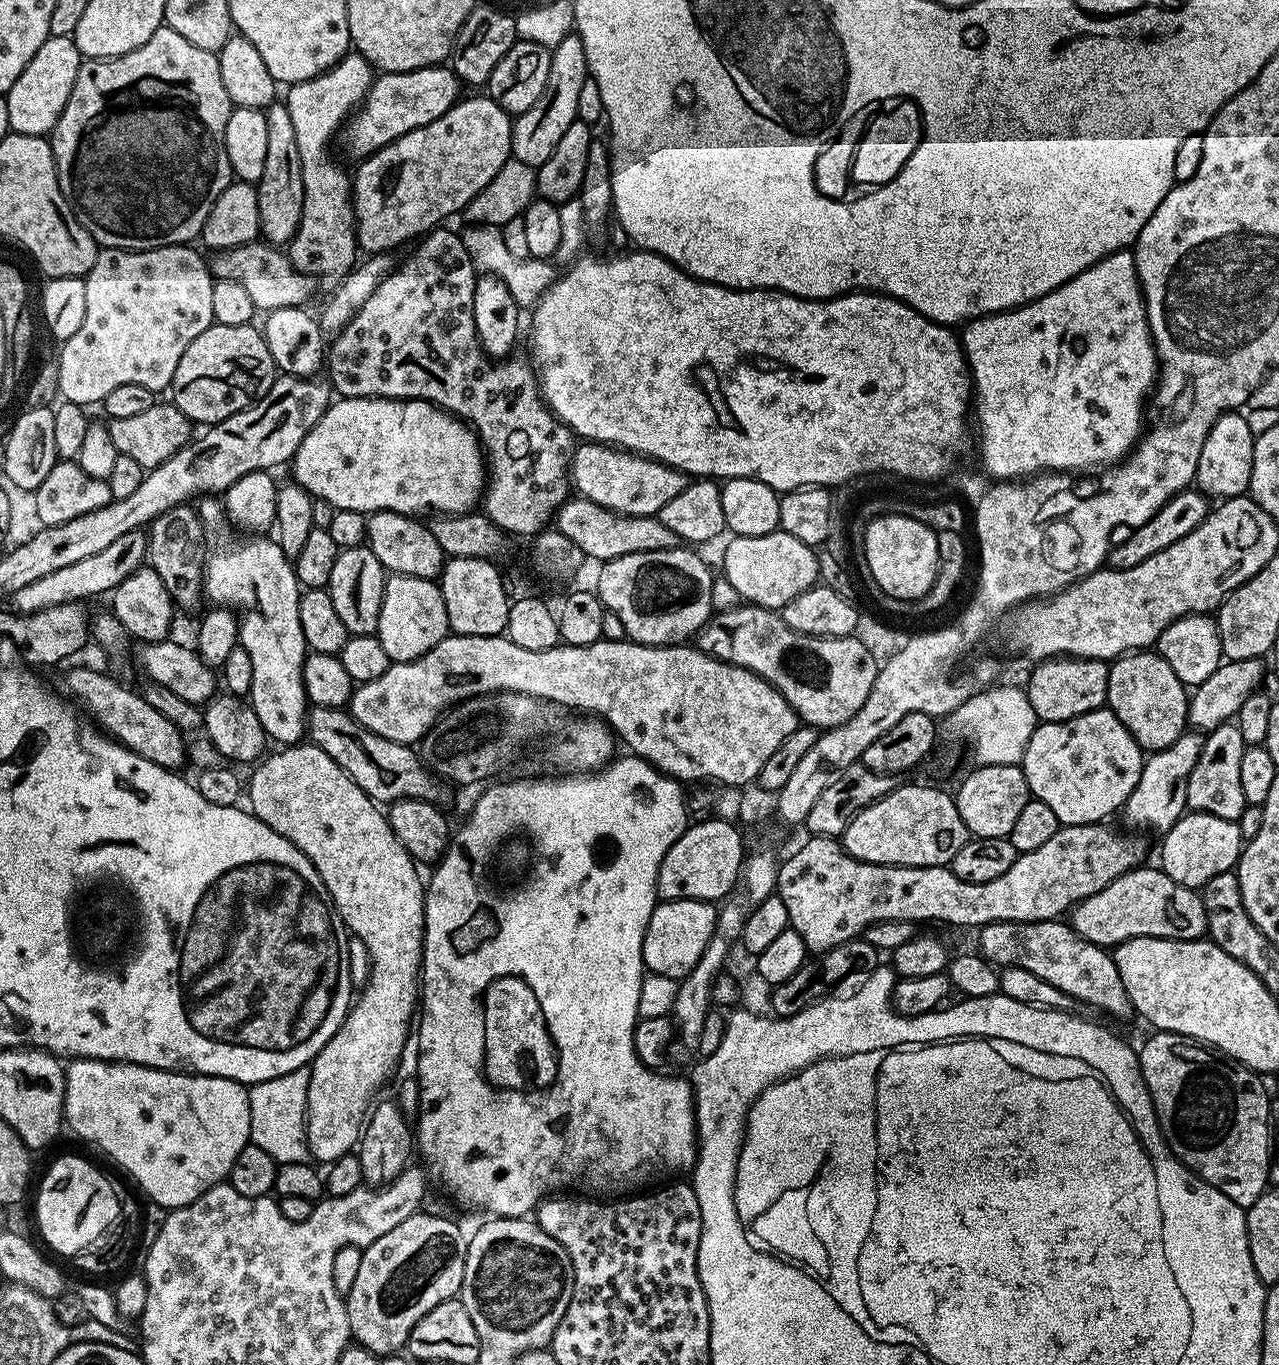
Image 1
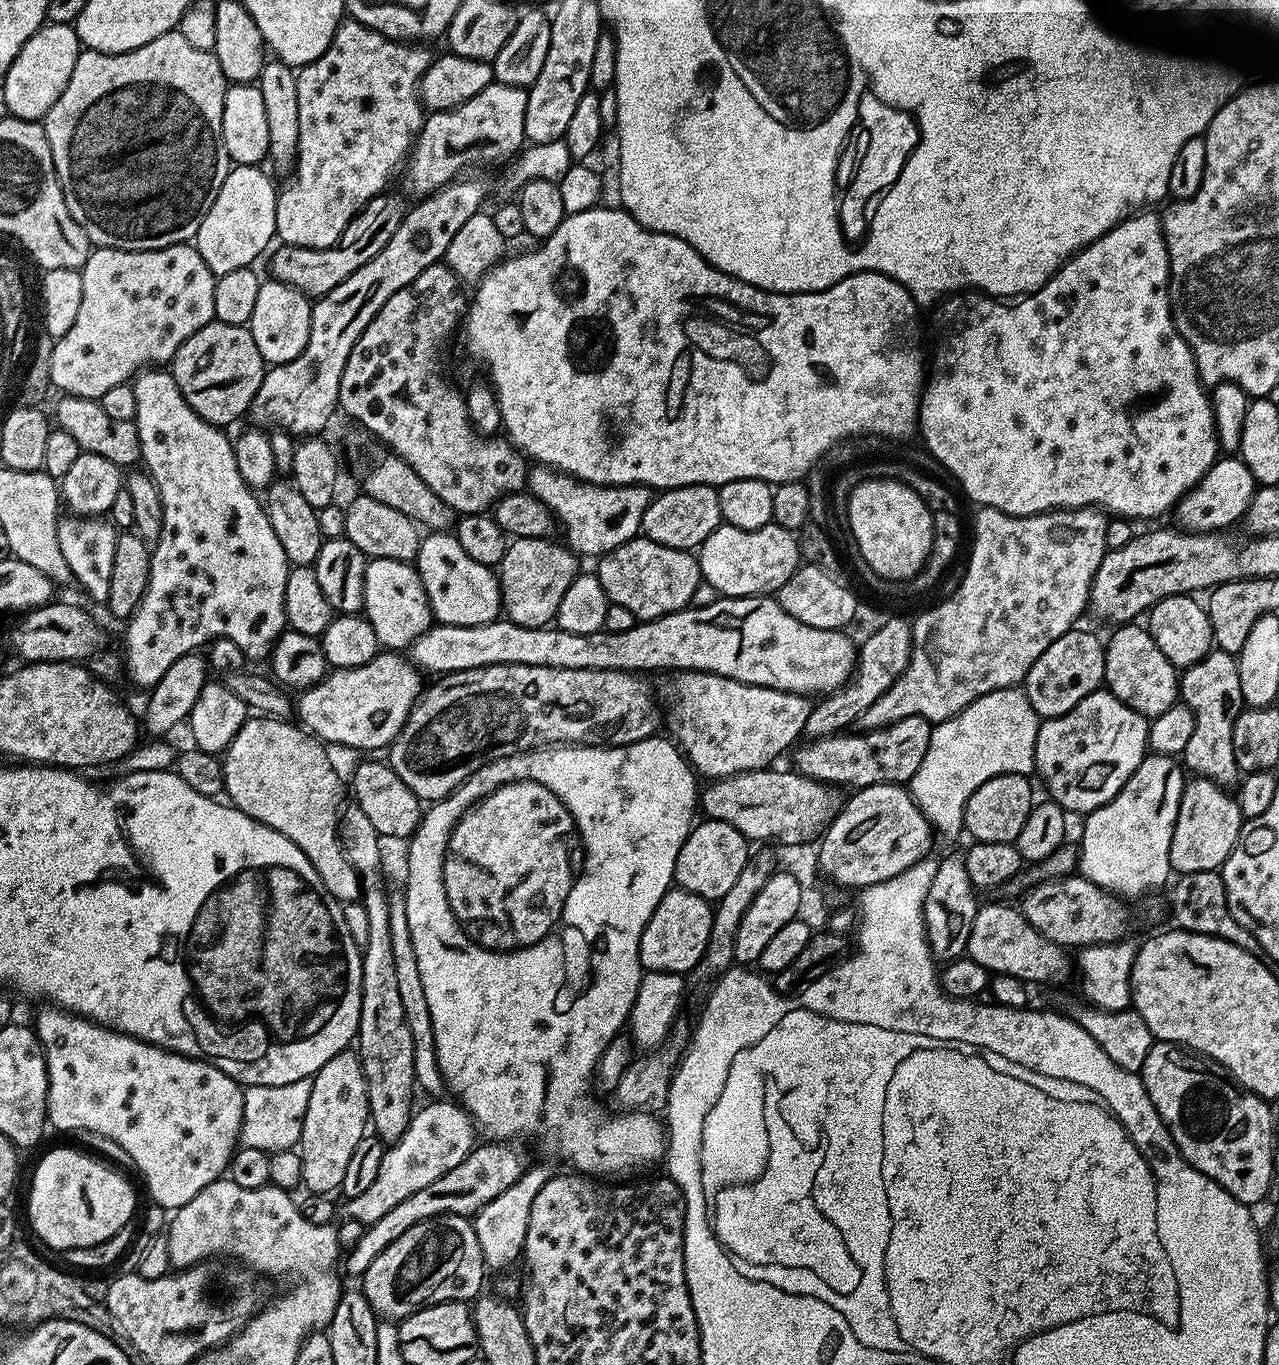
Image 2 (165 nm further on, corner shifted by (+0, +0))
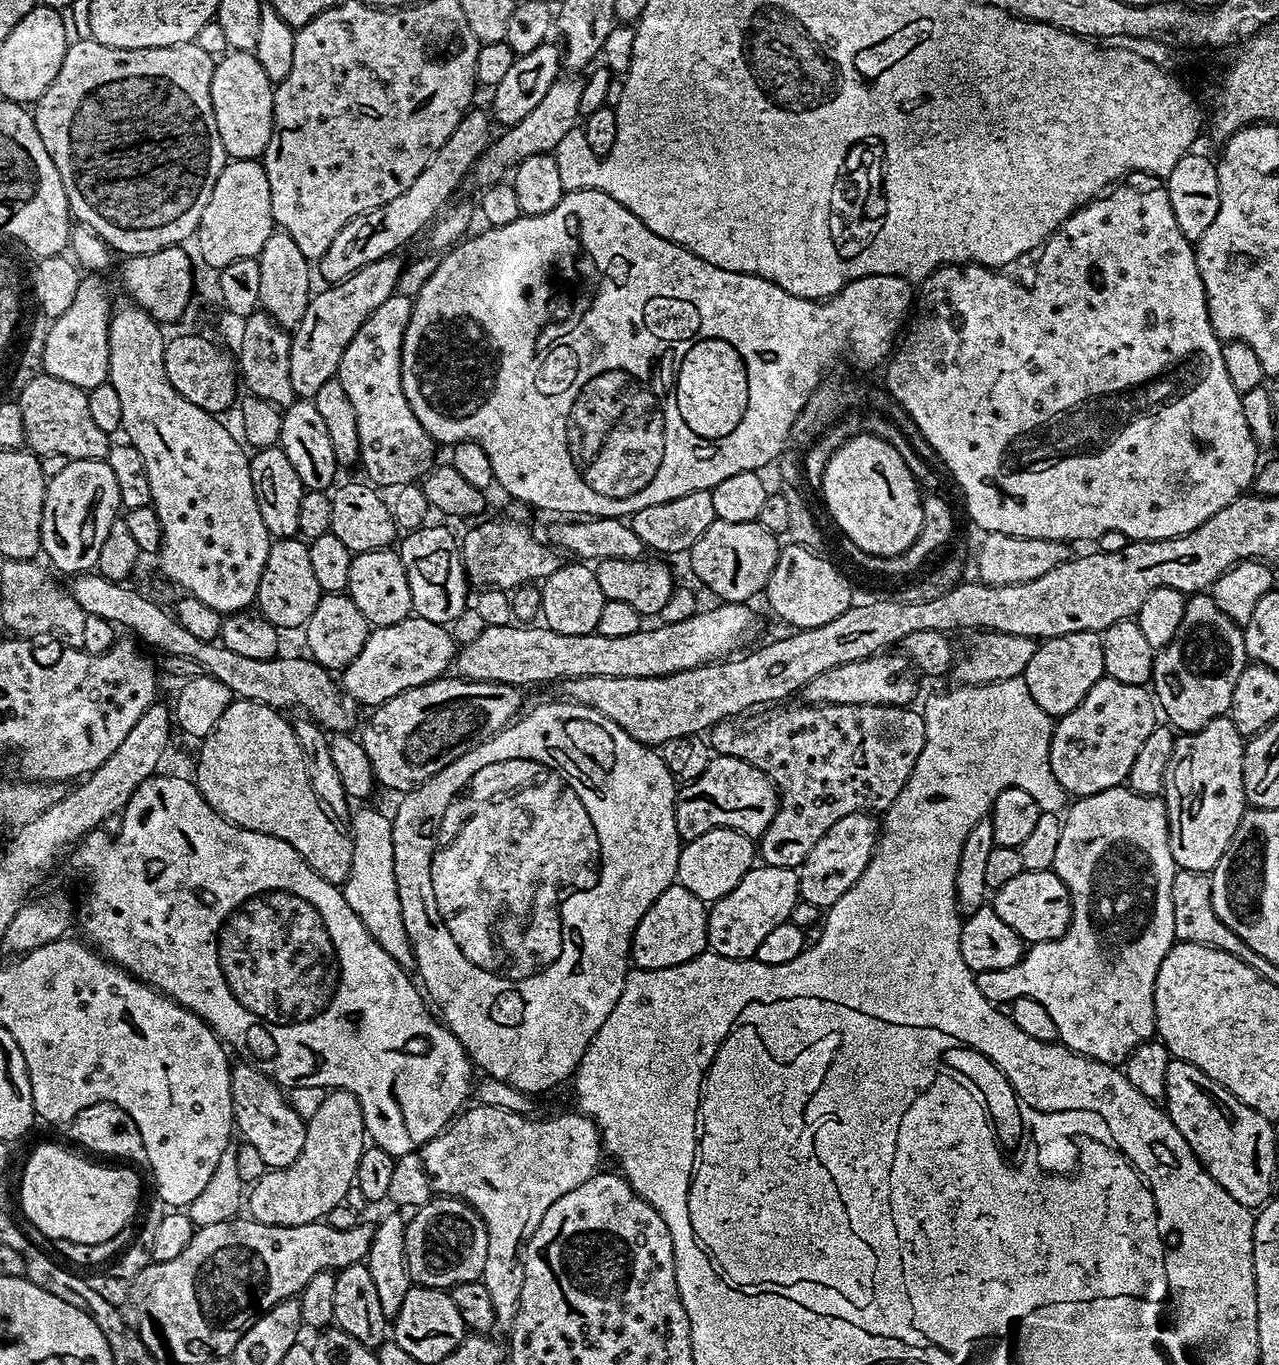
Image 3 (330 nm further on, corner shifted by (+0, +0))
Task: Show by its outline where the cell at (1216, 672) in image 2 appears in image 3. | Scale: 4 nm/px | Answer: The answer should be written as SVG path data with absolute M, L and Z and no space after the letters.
M1192 594L1184 601L1184 613L1180 629L1174 634L1165 648L1155 653L1152 662L1151 691L1158 701L1161 713L1168 715L1167 723L1177 733L1187 734L1202 730L1212 720L1220 716L1228 716L1234 698L1234 686L1238 682L1238 674L1242 674L1244 665L1249 663L1244 645L1244 630L1235 624L1229 616L1218 610L1218 602L1214 602L1211 594Z

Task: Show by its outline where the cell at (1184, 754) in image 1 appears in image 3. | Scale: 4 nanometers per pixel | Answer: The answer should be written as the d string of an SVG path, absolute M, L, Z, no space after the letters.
M1121 786L1102 790L1098 794L1081 796L1071 801L1072 809L1068 817L1063 817L1060 825L1060 837L1058 838L1058 851L1054 854L1054 862L1051 871L1062 878L1066 890L1072 899L1072 917L1068 923L1066 934L1060 940L1047 940L1041 944L1031 945L1025 951L1024 957L1014 966L1006 966L1006 970L986 970L976 973L976 985L982 990L982 998L997 1006L1011 1005L1018 998L1034 998L1034 1002L1042 1002L1050 1018L1054 1018L1054 1026L1058 1026L1060 1035L1059 1043L1064 1044L1072 1052L1083 1056L1089 1056L1091 1060L1097 1060L1103 1064L1113 1066L1123 1065L1131 1056L1132 1051L1142 1042L1153 1039L1156 1036L1156 1015L1154 1014L1154 978L1158 978L1158 966L1162 966L1162 958L1177 943L1174 934L1174 902L1172 901L1172 887L1177 874L1176 863L1170 854L1170 838L1168 837L1168 811L1160 796L1143 796L1133 788Z

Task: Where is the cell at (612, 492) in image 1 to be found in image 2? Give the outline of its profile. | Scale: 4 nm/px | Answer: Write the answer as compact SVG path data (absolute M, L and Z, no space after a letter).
M537 463L529 471L526 488L552 511L552 515L562 525L563 539L568 548L581 557L593 558L605 556L641 535L642 518L654 495L653 489L643 484L586 484L575 476L567 476L557 468L542 463Z

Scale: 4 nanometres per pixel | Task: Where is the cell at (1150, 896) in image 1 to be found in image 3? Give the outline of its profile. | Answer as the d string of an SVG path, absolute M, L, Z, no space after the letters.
M1054 871L1026 872L1018 874L1006 886L995 889L990 900L998 918L1010 926L1020 939L1029 945L1041 944L1047 940L1060 940L1066 934L1072 917L1072 899L1058 874Z

